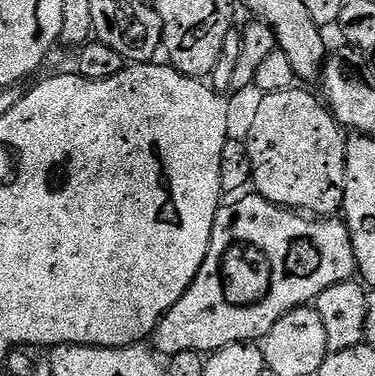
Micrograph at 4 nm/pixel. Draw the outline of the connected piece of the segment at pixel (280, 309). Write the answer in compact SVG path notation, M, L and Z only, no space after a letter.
M251 192L246 196L236 198L239 198L236 202L229 203L230 201L228 201L226 204L220 205L215 217L209 252L205 256L205 260L201 264L193 284L189 284L185 296L181 296L181 300L177 300L177 304L173 304L173 308L169 308L167 315L161 319L155 328L153 346L160 355L170 356L177 352L193 352L197 350L200 354L207 356L214 351L225 348L229 344L237 344L238 342L258 343L267 337L267 333L271 331L273 324L277 324L277 320L281 320L281 316L293 312L298 306L314 303L315 299L321 296L321 292L325 292L325 288L333 288L333 284L350 282L356 277L357 267L355 264L355 253L353 252L353 240L351 239L351 233L347 231L346 221L340 220L335 216L320 220L318 217L308 216L303 212L288 210L286 206L278 206L269 200L265 200L257 192Z

